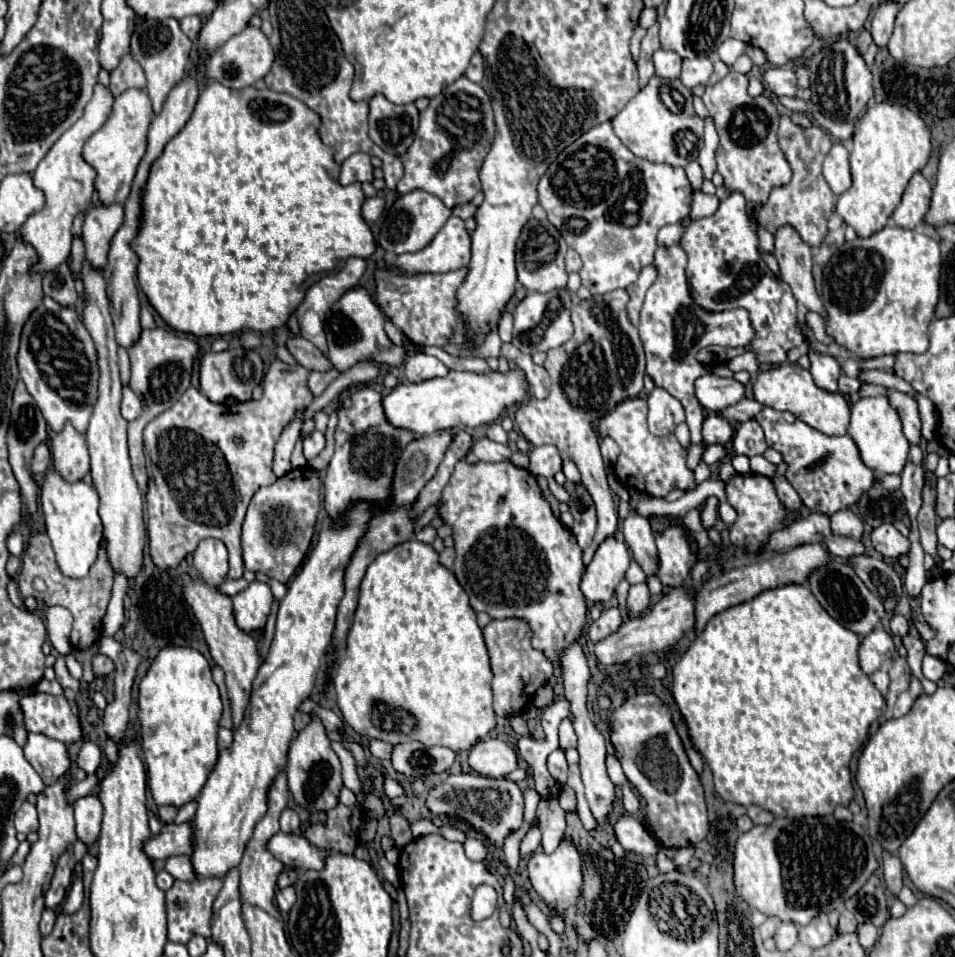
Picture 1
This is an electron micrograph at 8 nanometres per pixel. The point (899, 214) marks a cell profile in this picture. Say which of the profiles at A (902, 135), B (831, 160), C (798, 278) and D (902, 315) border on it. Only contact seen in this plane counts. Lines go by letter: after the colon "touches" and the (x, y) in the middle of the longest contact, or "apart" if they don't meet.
A: touches (902, 193)
B: apart
C: apart
D: touches (901, 226)

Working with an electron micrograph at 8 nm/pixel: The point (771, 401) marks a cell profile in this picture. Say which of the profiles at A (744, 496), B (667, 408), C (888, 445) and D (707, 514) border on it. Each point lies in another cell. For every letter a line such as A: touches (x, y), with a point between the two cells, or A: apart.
A: apart
B: apart
C: touches (849, 419)
D: apart

